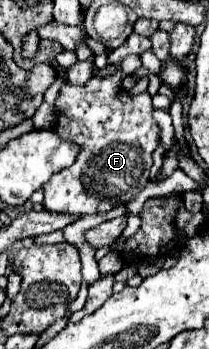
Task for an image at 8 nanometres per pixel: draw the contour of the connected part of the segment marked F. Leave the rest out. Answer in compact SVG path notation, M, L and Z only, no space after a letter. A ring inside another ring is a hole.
M128 55L124 61L116 63L118 71L108 77L92 77L82 87L66 83L60 89L60 95L56 99L56 131L62 135L62 139L72 139L82 147L76 163L68 167L66 171L60 171L58 175L52 175L50 183L44 183L44 209L48 211L70 211L72 215L84 217L92 213L104 213L110 211L114 205L130 203L140 189L148 183L150 167L152 167L152 153L158 147L160 141L160 127L152 117L152 97L150 93L130 95L126 89L122 89L122 83L118 77L126 77L142 67L142 61L138 55Z

